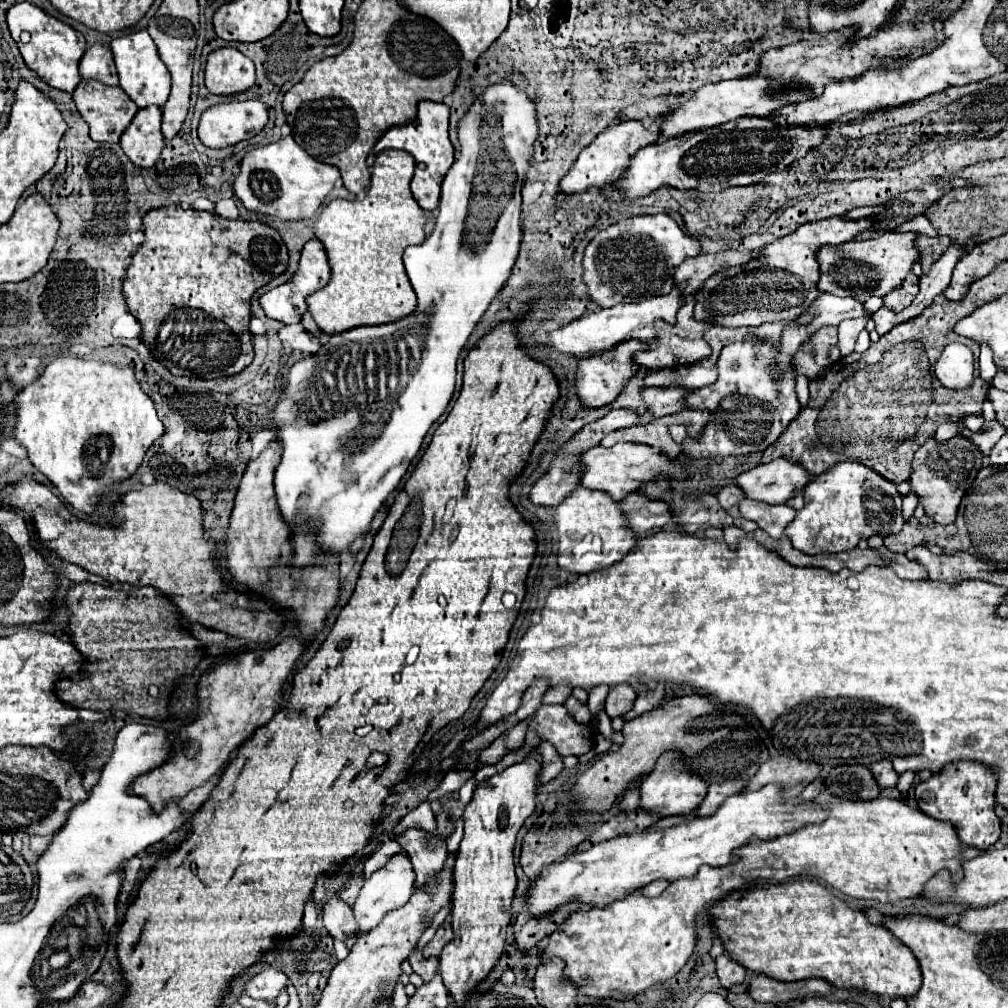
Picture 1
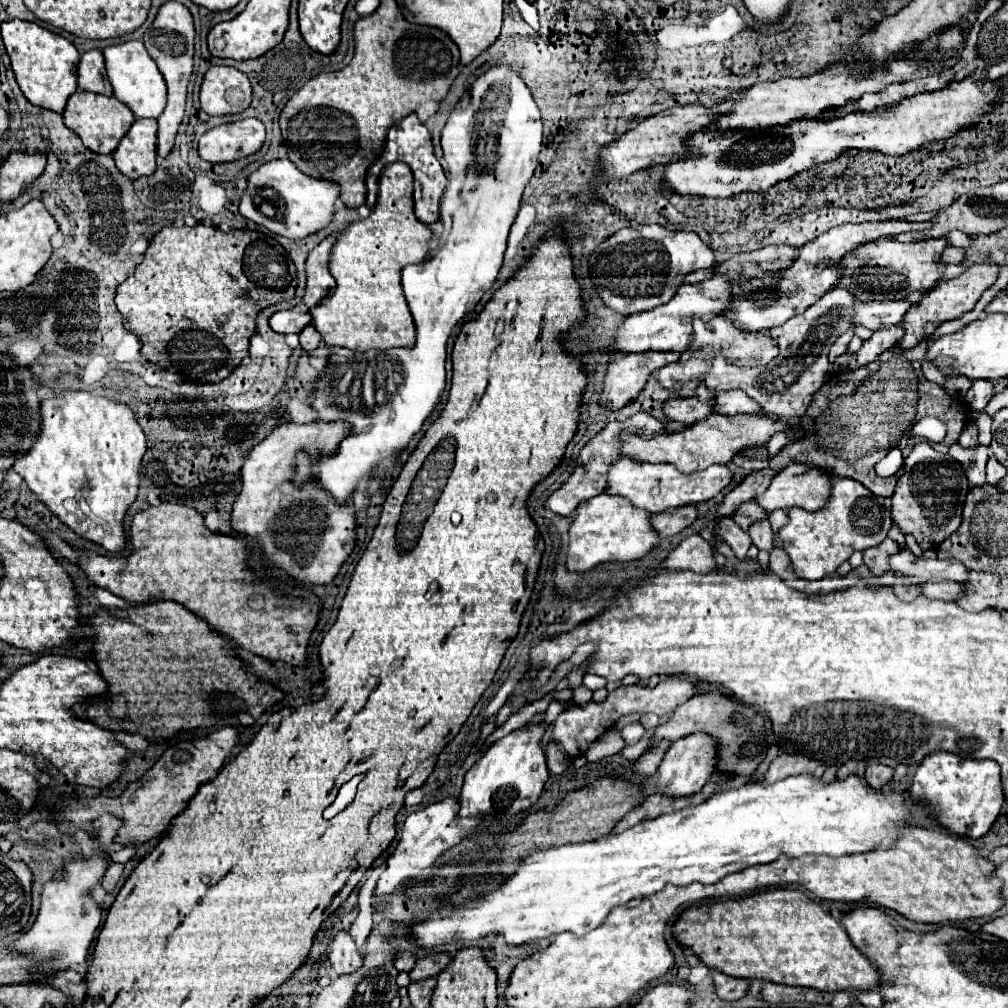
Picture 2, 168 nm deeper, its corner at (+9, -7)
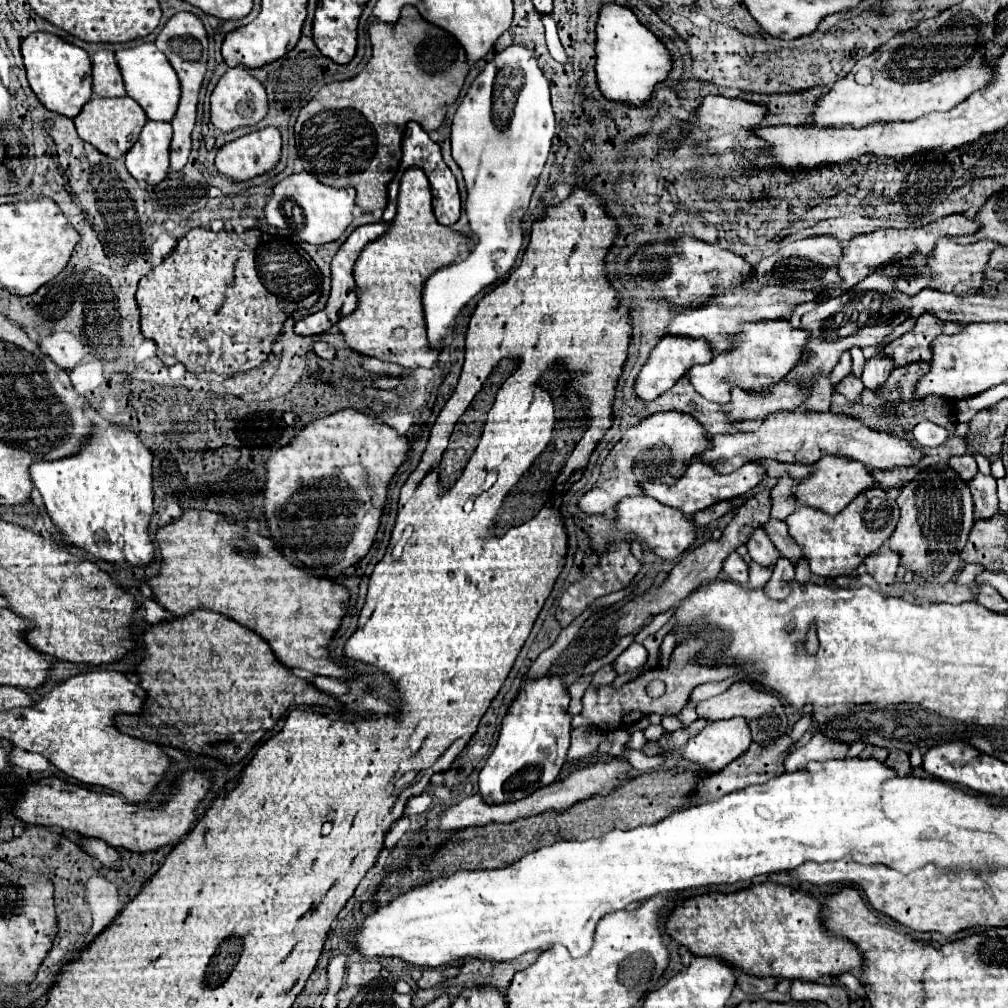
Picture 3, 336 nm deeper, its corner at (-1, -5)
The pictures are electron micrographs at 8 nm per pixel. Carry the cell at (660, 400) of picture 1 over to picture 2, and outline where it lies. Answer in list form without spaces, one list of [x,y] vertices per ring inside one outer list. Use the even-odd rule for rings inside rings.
[[[703,384],[695,390],[691,398],[669,398],[663,402],[663,412],[669,420],[681,424],[693,424],[701,418],[707,418],[713,412],[713,392],[709,392]]]

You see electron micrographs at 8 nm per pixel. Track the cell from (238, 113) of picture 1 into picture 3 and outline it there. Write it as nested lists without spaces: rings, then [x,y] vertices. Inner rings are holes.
[[[277,128],[251,132],[219,148],[215,166],[233,182],[247,182],[271,172],[281,160],[281,134]]]

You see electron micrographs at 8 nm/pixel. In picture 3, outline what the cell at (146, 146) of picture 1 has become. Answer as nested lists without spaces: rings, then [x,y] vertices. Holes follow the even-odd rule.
[[[147,122],[139,140],[125,156],[125,166],[135,180],[157,186],[169,172],[169,122]]]

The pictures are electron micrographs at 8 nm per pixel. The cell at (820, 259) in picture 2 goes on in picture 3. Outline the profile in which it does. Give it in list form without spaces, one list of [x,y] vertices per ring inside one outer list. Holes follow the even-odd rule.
[[[953,214],[953,216],[939,218],[939,220],[931,222],[931,224],[923,226],[923,228],[915,228],[915,230],[911,230],[911,228],[907,228],[907,230],[877,230],[877,232],[865,234],[865,236],[855,236],[851,240],[851,246],[847,246],[843,250],[843,260],[839,264],[839,276],[843,278],[841,288],[851,290],[855,284],[859,284],[865,276],[875,272],[883,264],[893,264],[895,260],[915,256],[915,252],[919,252],[923,256],[931,256],[931,252],[933,252],[939,238],[967,236],[967,234],[973,234],[975,230],[979,230],[979,224],[975,220],[969,220],[963,214]]]

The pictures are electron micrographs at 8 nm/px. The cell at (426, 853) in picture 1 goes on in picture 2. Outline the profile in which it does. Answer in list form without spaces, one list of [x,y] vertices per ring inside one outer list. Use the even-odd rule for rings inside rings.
[[[403,950],[403,952],[399,952],[399,956],[397,956],[397,960],[395,960],[395,968],[399,970],[399,972],[409,972],[411,968],[413,968],[413,964],[415,964],[415,954],[411,952],[411,950]]]

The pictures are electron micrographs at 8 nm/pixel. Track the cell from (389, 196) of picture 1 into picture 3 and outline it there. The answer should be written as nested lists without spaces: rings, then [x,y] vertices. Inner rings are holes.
[[[411,168],[403,174],[401,188],[399,188],[399,206],[397,206],[397,216],[389,226],[389,232],[377,238],[375,242],[367,244],[363,252],[357,258],[355,264],[355,282],[359,286],[359,306],[353,314],[345,316],[339,320],[339,328],[345,336],[345,342],[365,354],[379,358],[383,362],[393,362],[403,368],[435,368],[439,362],[439,350],[429,346],[427,332],[425,332],[425,316],[423,316],[423,302],[421,302],[421,292],[427,276],[431,272],[437,272],[439,268],[445,268],[447,264],[453,264],[461,250],[461,244],[467,244],[469,238],[461,232],[451,230],[449,226],[441,226],[435,216],[433,216],[433,206],[431,206],[431,188],[425,172],[421,168]]]

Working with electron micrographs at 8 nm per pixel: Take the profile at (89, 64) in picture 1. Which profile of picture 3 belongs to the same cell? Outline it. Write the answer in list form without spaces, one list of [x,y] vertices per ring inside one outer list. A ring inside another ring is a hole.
[[[99,50],[93,56],[93,94],[101,98],[127,96],[115,54],[109,50]]]

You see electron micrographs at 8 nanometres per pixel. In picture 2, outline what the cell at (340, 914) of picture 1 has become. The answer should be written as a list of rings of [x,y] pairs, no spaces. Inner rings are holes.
[[[339,930],[335,938],[331,940],[331,954],[329,954],[329,964],[333,966],[335,974],[353,974],[361,964],[361,954],[357,950],[355,940],[347,930]]]

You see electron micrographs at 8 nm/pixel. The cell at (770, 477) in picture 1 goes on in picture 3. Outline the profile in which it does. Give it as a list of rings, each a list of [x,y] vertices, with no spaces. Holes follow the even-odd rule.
[[[823,456],[817,464],[813,464],[813,468],[815,472],[797,486],[795,498],[805,506],[819,508],[831,516],[839,514],[859,492],[877,486],[875,478],[871,476],[871,470],[867,470],[865,464],[859,464],[857,460],[851,460],[847,456]]]

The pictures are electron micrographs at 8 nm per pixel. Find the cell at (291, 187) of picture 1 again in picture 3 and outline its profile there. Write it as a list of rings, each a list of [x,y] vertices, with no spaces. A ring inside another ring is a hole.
[[[301,172],[281,180],[273,188],[273,198],[265,206],[265,218],[271,226],[281,230],[295,232],[301,240],[309,244],[327,244],[341,238],[341,234],[353,222],[353,206],[355,206],[355,190],[353,188],[331,188],[315,180],[315,176]]]

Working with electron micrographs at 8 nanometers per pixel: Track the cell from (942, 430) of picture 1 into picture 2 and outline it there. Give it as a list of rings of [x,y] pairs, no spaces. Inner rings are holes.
[[[955,442],[949,448],[949,456],[965,468],[965,474],[969,476],[971,486],[983,486],[985,484],[985,464],[989,458],[989,446],[977,444],[973,448],[963,448],[959,442]]]

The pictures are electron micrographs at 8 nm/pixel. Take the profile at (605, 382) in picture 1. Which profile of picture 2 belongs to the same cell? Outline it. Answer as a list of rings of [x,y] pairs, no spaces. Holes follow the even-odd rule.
[[[641,352],[625,354],[623,358],[609,362],[603,378],[601,406],[607,410],[621,410],[625,404],[637,398],[653,370],[677,360],[679,354]]]

